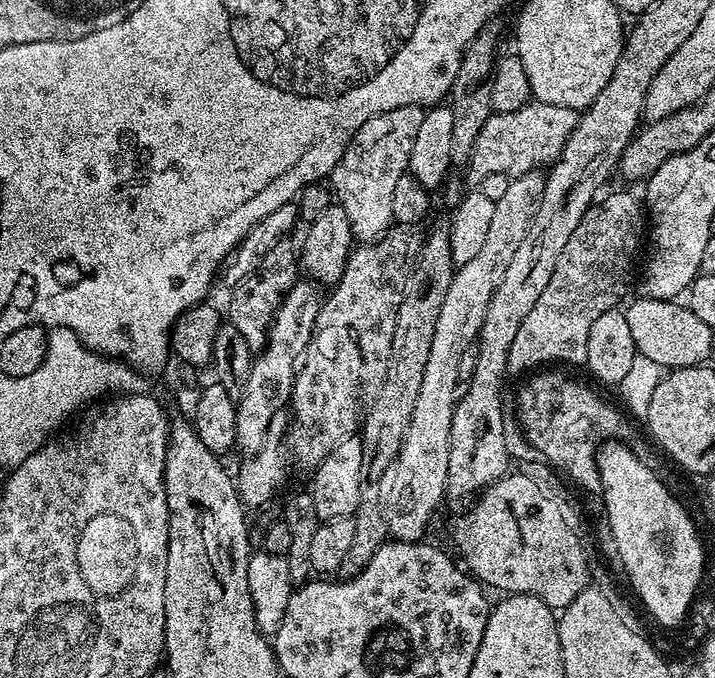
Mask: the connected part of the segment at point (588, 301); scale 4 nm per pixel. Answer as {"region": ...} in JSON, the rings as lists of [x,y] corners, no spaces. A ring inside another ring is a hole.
{"region":[[[614,192],[588,208],[573,237],[566,242],[546,290],[534,302],[534,310],[526,314],[526,322],[518,326],[518,338],[510,346],[509,373],[552,366],[555,360],[564,364],[585,363],[590,326],[606,310],[617,307],[628,292],[645,226],[641,201],[628,192]]]}

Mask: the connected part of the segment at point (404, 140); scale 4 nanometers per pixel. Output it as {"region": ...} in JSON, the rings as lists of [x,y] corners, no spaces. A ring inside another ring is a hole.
{"region":[[[418,104],[398,106],[389,112],[378,112],[352,135],[342,158],[336,161],[330,173],[330,188],[335,199],[349,214],[364,212],[365,241],[379,240],[393,227],[391,202],[398,178],[407,173],[410,162],[410,146],[414,146],[414,134],[422,126],[425,109]]]}

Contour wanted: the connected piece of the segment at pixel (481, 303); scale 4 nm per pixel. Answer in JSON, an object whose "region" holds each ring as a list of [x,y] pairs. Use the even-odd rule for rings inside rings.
{"region":[[[537,170],[511,177],[505,183],[508,185],[504,193],[494,200],[494,214],[490,218],[490,226],[486,226],[486,242],[482,242],[478,254],[474,254],[470,262],[455,269],[435,323],[434,340],[426,370],[422,373],[422,386],[414,403],[414,412],[406,426],[401,448],[381,478],[382,514],[385,515],[388,535],[393,540],[423,541],[424,531],[440,499],[445,499],[450,462],[450,426],[458,399],[456,386],[461,383],[458,366],[466,347],[477,343],[490,298],[494,298],[498,282],[502,282],[522,238],[526,238],[526,230],[530,230],[530,222],[542,198],[544,178],[545,173]]]}

